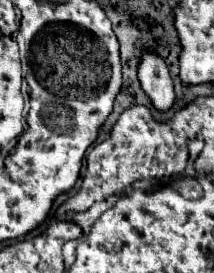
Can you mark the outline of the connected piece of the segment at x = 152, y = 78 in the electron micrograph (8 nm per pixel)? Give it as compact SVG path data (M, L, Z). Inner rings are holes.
M144 54L138 66L138 80L158 112L166 112L172 108L176 96L174 96L172 78L162 58L154 54Z

